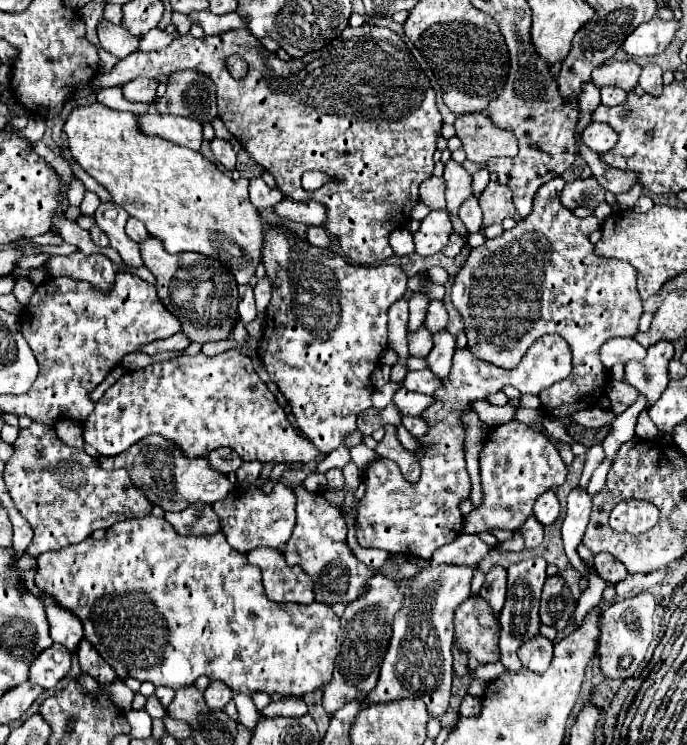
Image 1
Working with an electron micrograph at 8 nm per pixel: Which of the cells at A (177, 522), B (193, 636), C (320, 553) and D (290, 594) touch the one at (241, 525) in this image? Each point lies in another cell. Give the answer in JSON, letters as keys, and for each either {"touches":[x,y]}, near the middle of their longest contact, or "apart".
{"A":{"touches":[217,517]},"B":{"touches":[230,544]},"C":{"touches":[295,518]},"D":{"touches":[262,546]}}

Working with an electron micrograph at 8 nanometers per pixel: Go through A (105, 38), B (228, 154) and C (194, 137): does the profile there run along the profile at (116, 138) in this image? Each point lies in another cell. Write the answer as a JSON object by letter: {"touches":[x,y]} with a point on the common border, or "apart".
{"A":"apart","B":{"touches":[221,167]},"C":{"touches":[164,137]}}

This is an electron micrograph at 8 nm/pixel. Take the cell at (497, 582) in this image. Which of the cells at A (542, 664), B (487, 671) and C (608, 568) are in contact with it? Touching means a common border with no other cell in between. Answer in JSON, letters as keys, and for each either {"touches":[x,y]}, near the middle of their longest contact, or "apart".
{"A":"apart","B":"apart","C":"apart"}

